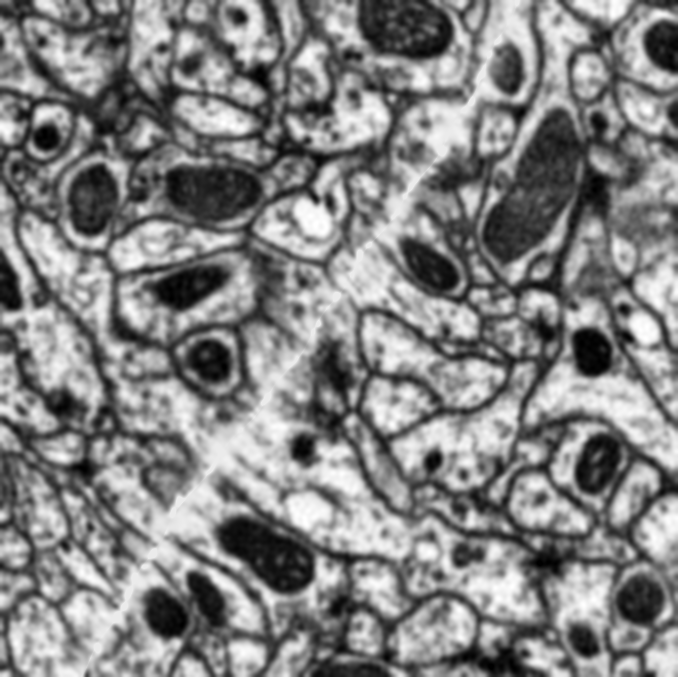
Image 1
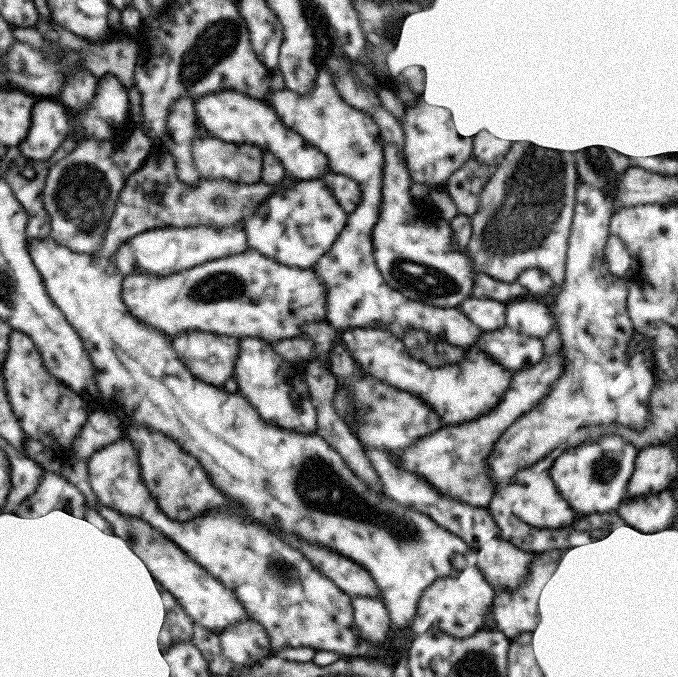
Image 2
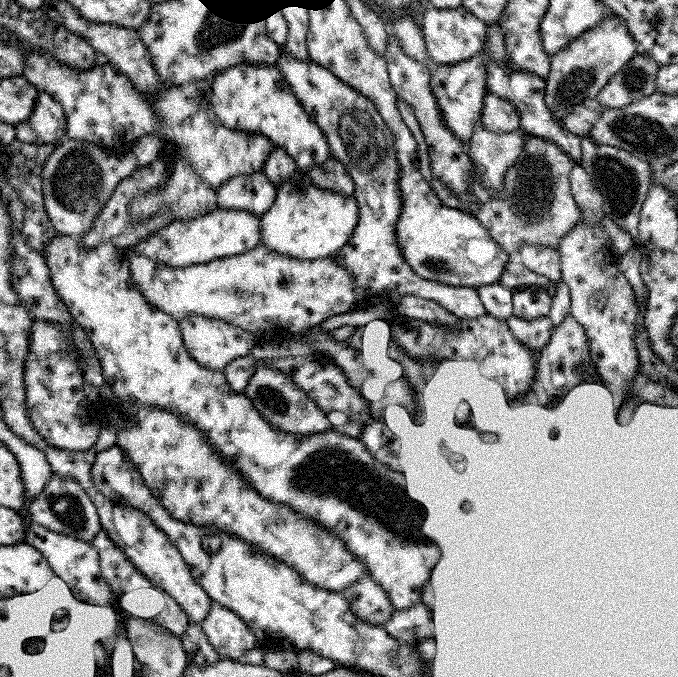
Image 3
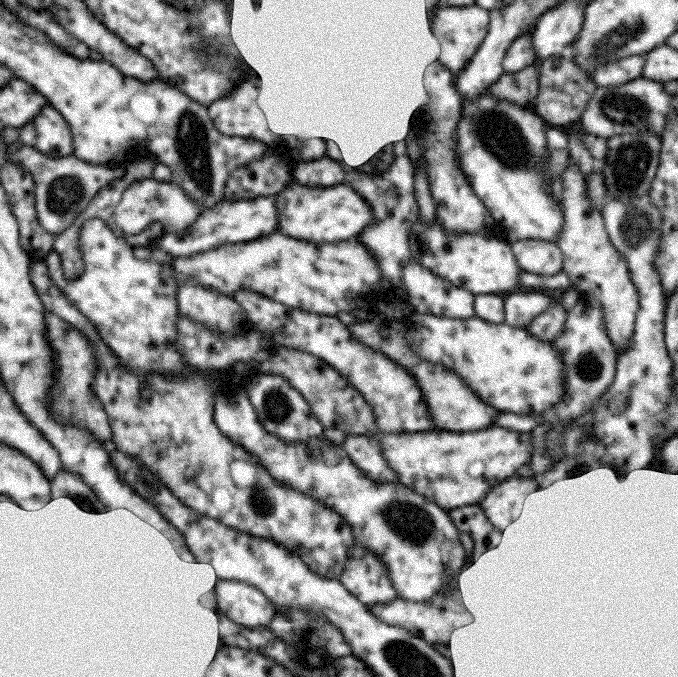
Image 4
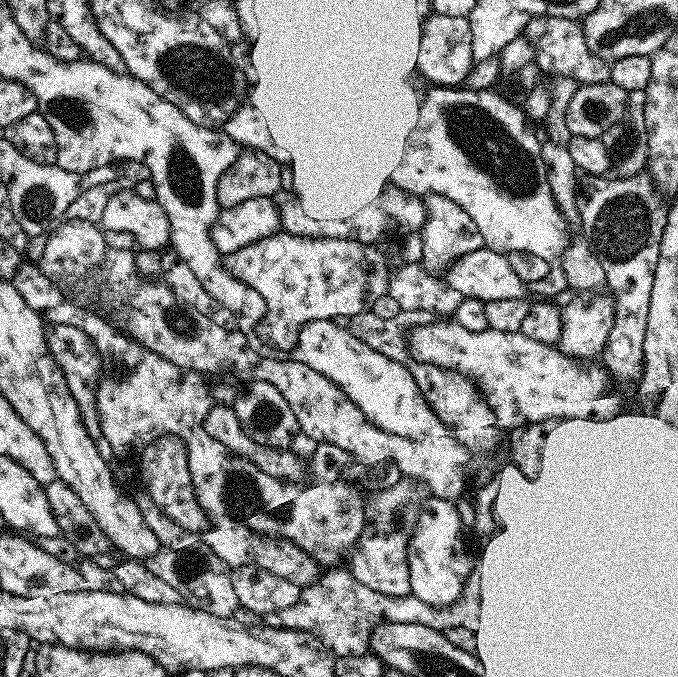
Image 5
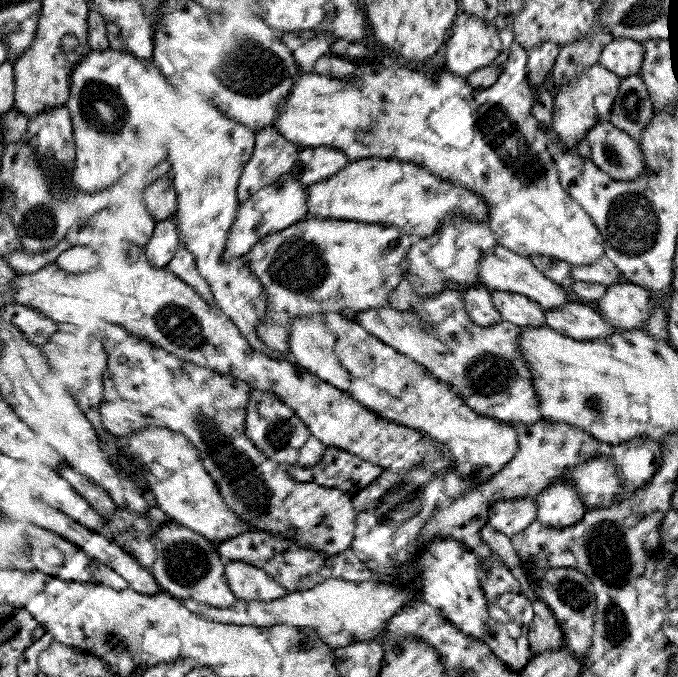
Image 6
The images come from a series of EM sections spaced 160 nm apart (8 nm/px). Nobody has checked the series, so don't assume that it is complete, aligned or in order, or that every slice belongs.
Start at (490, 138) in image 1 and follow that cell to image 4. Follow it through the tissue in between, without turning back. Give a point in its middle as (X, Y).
(520, 89)

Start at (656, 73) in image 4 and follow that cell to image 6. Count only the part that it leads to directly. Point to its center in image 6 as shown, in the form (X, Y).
(622, 56)

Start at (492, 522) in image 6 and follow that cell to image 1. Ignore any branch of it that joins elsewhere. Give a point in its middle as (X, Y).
(531, 500)

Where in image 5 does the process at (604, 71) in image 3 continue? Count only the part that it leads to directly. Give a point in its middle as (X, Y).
(633, 19)

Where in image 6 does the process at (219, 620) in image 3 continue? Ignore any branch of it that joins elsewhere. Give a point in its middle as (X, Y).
(248, 584)

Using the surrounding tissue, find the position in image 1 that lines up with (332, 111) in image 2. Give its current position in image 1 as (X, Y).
(333, 108)

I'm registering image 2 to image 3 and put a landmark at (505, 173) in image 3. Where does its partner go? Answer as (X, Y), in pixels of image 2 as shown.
(501, 179)

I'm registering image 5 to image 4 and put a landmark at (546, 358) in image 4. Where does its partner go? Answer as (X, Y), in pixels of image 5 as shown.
(532, 362)

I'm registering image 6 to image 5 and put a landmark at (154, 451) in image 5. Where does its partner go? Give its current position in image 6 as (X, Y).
(156, 442)

